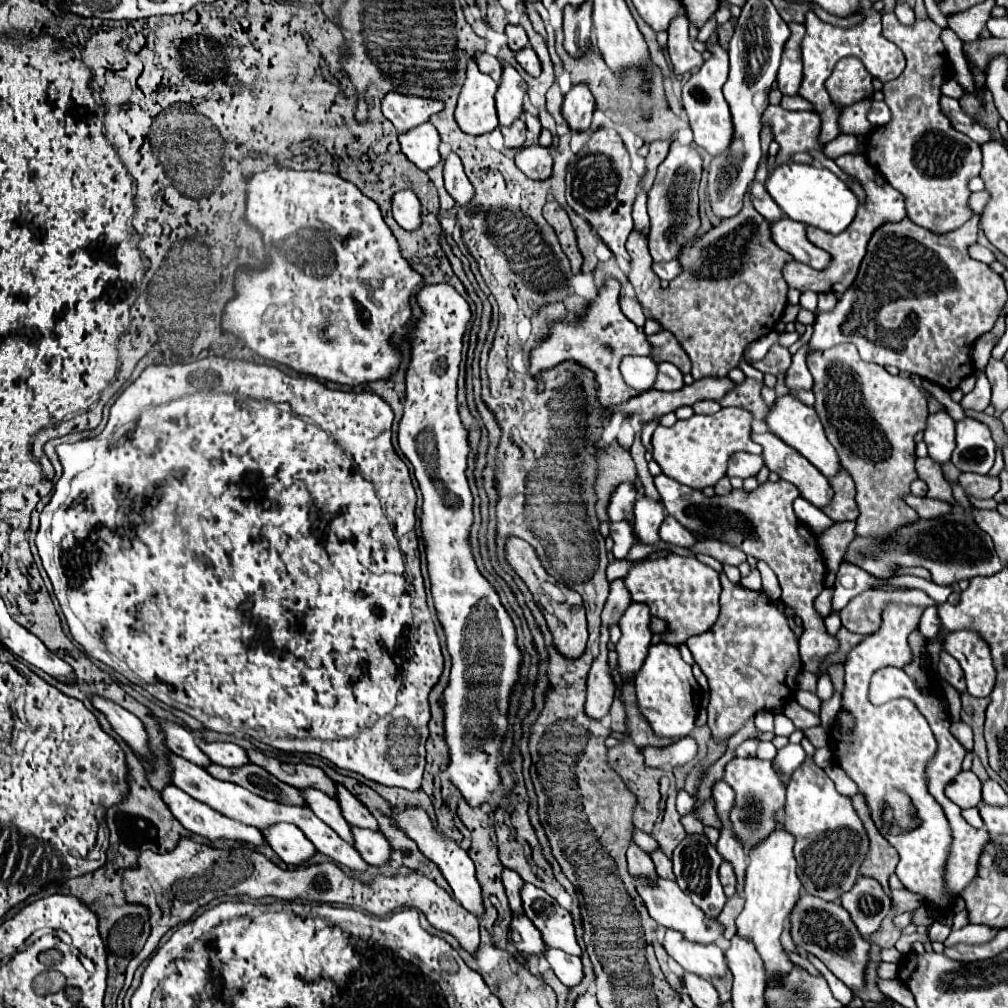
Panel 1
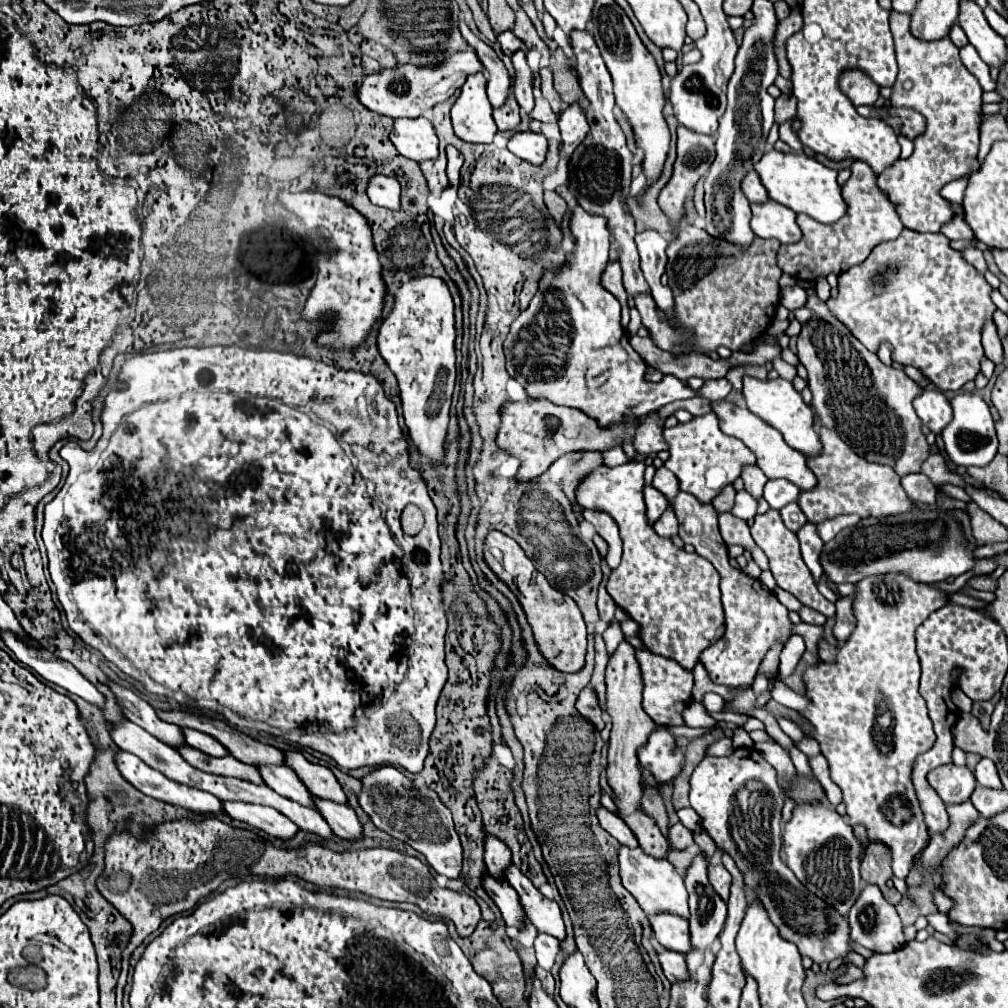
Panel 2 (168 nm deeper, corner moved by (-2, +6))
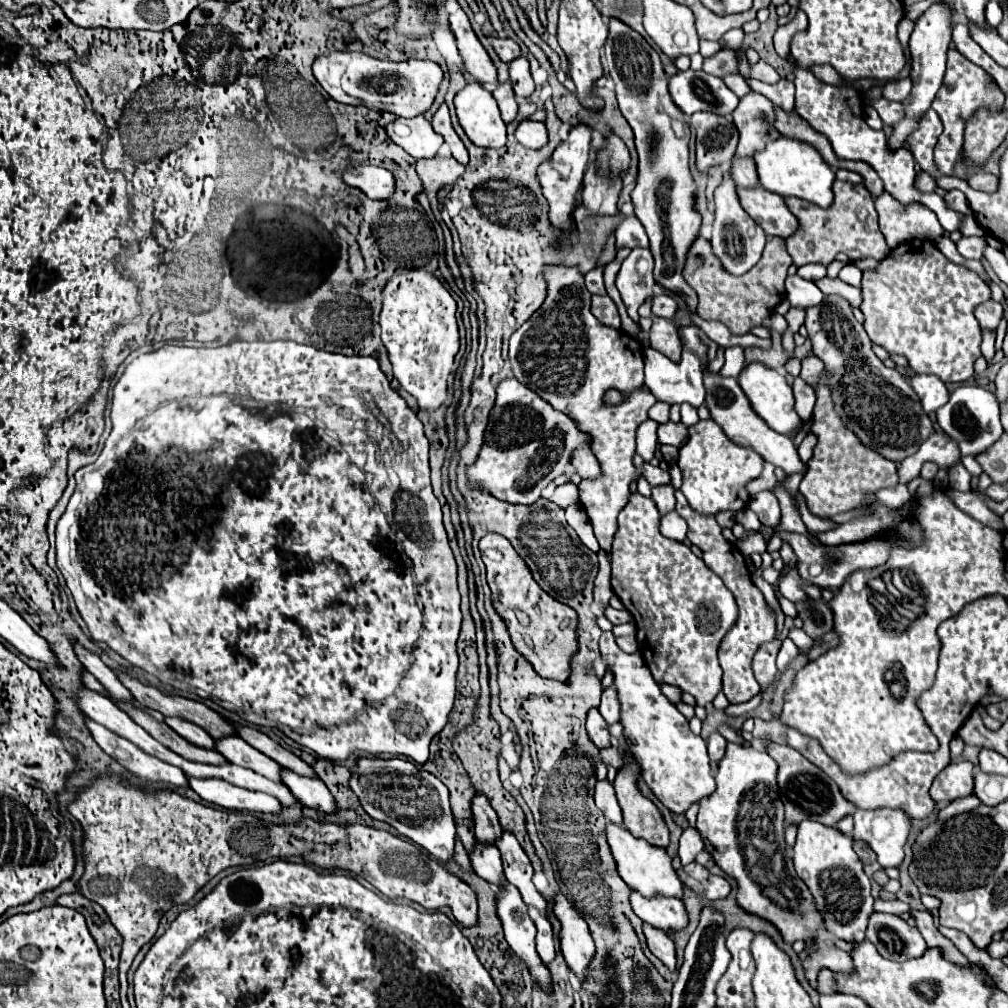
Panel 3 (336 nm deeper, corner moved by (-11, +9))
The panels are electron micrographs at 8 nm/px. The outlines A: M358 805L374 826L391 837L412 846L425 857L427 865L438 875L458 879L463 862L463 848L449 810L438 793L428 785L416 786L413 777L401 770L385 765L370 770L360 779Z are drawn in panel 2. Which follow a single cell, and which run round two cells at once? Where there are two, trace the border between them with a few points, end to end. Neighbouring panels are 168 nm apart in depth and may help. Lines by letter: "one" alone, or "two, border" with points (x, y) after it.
A: one

